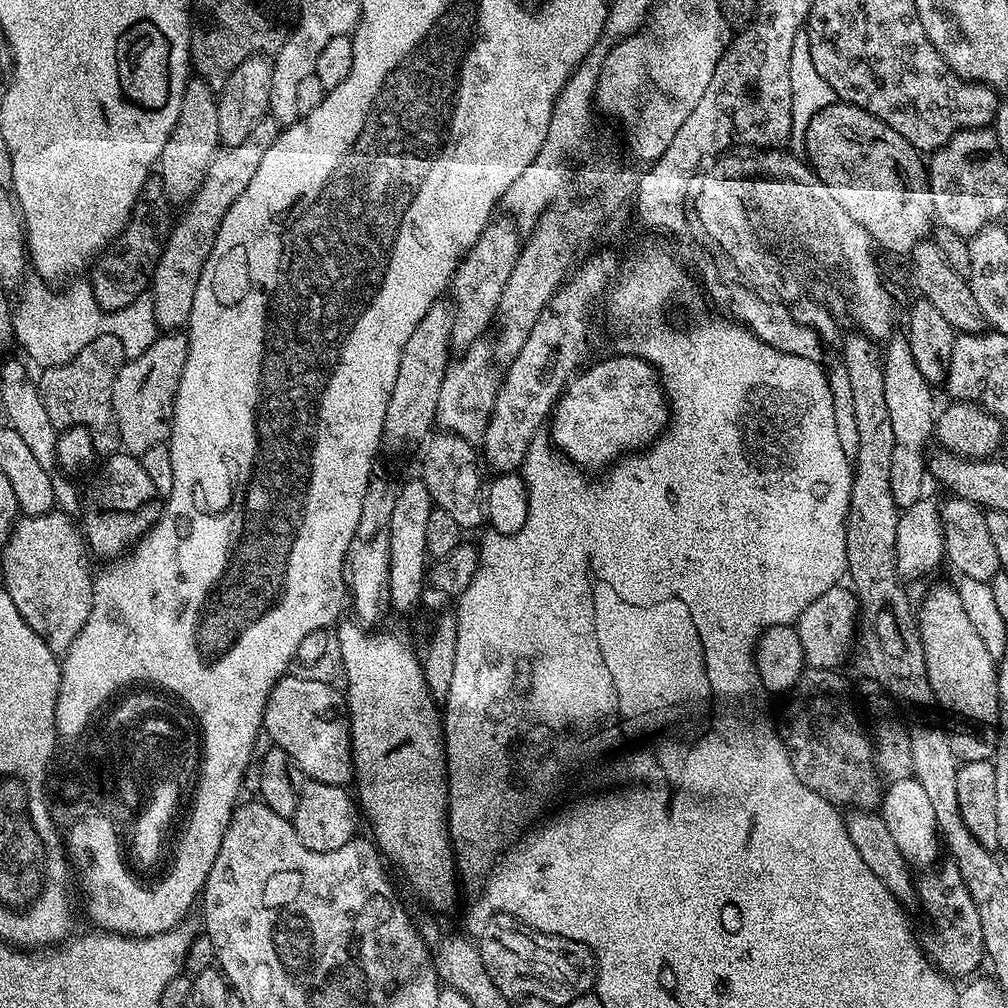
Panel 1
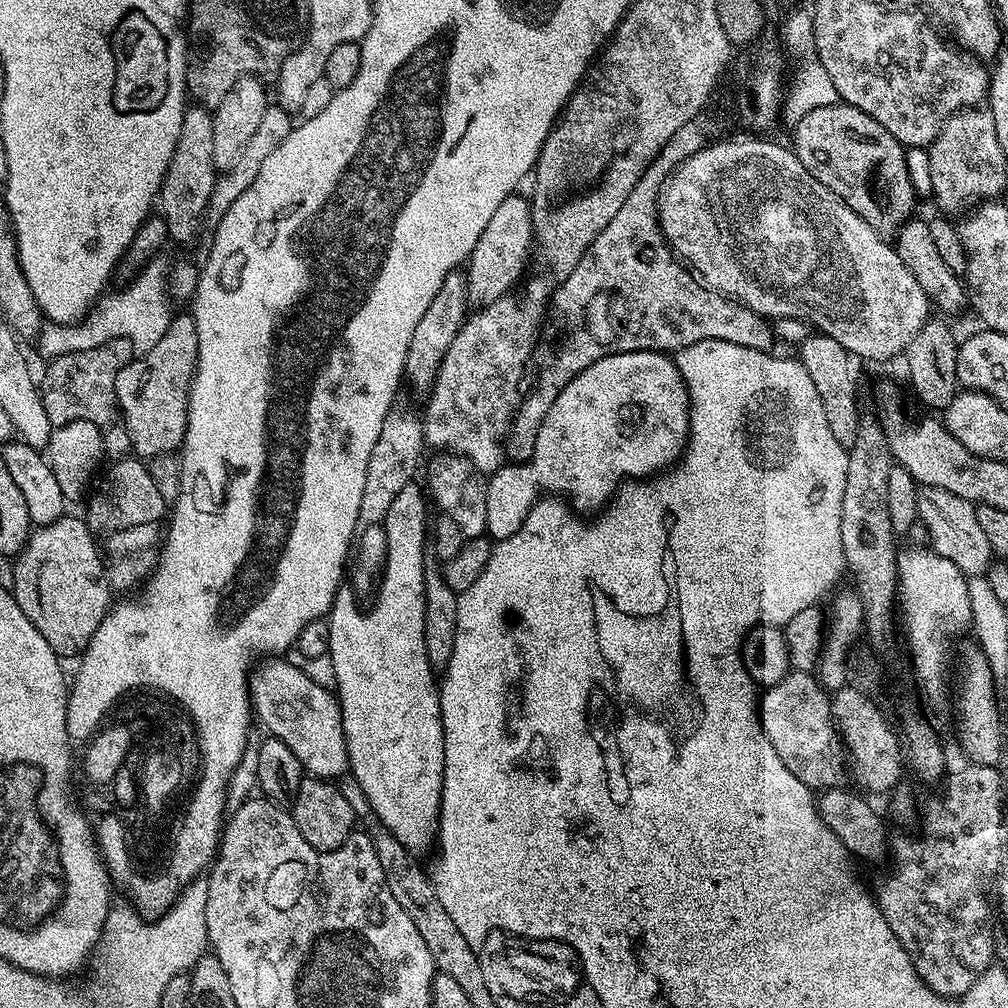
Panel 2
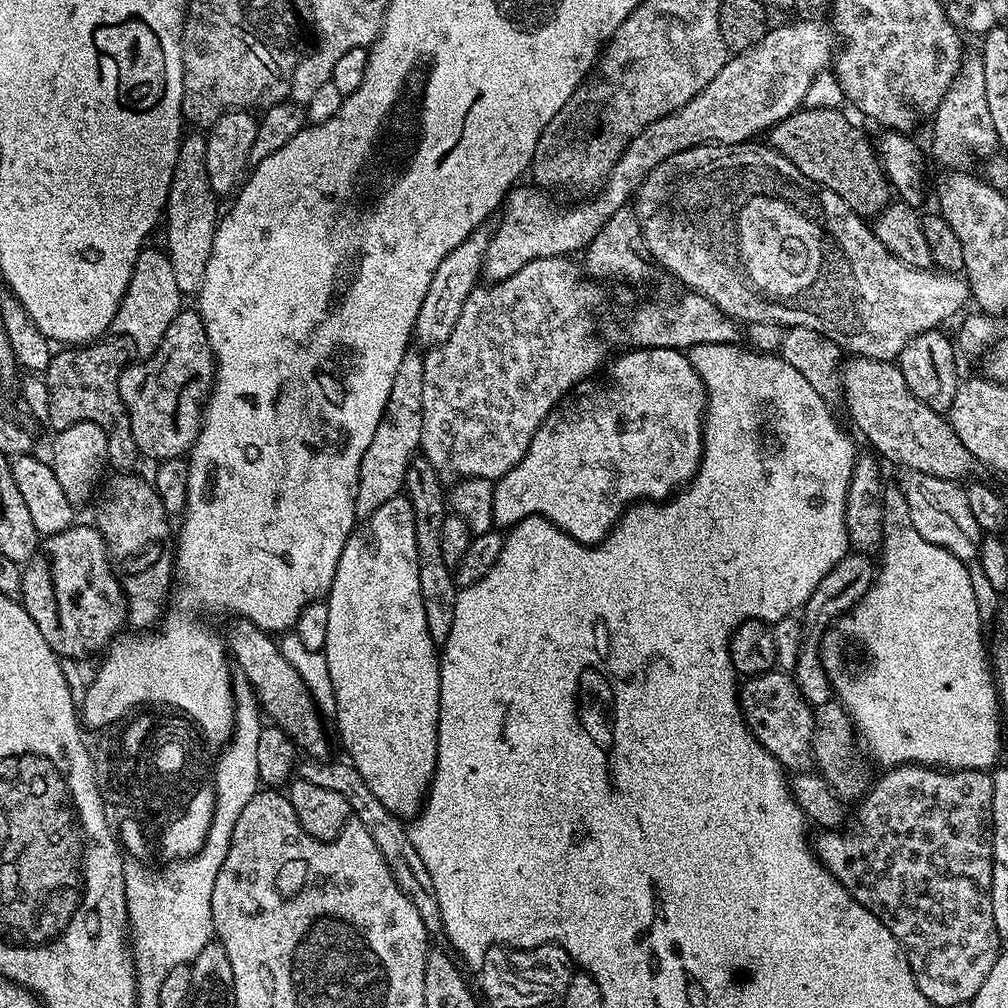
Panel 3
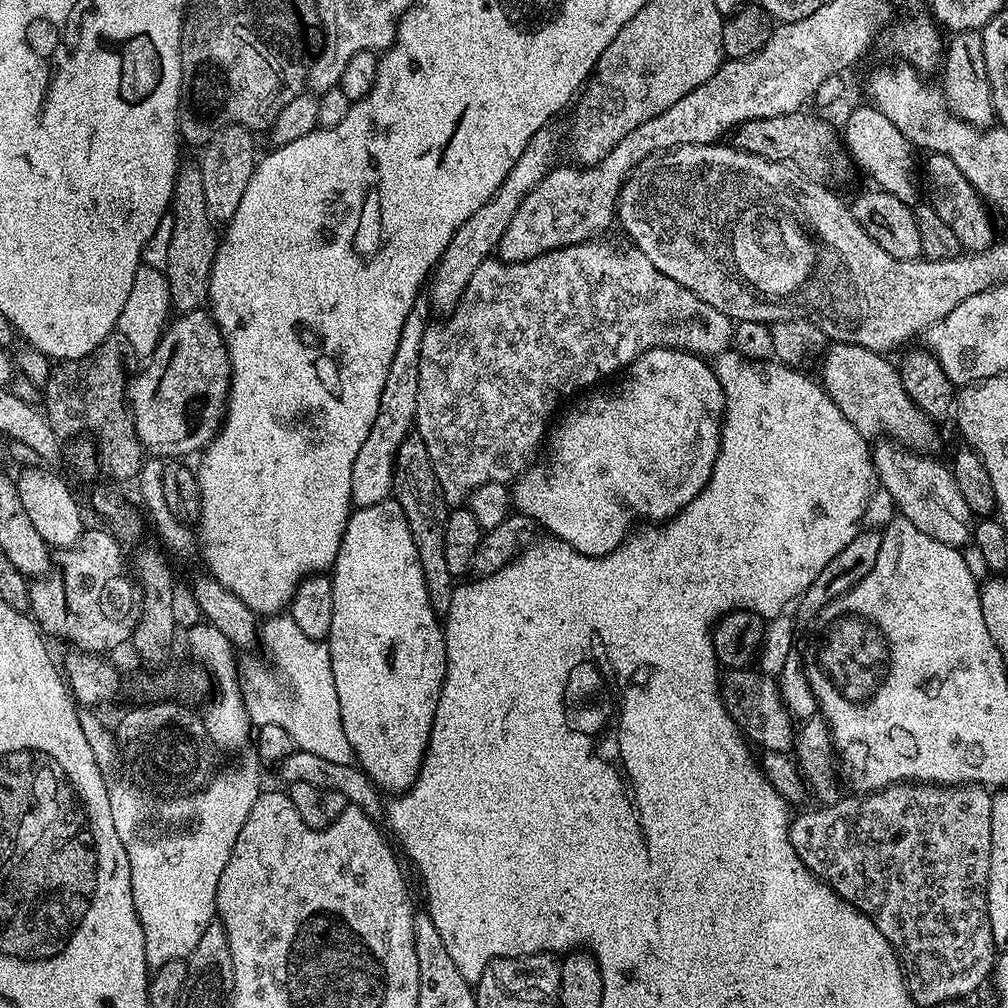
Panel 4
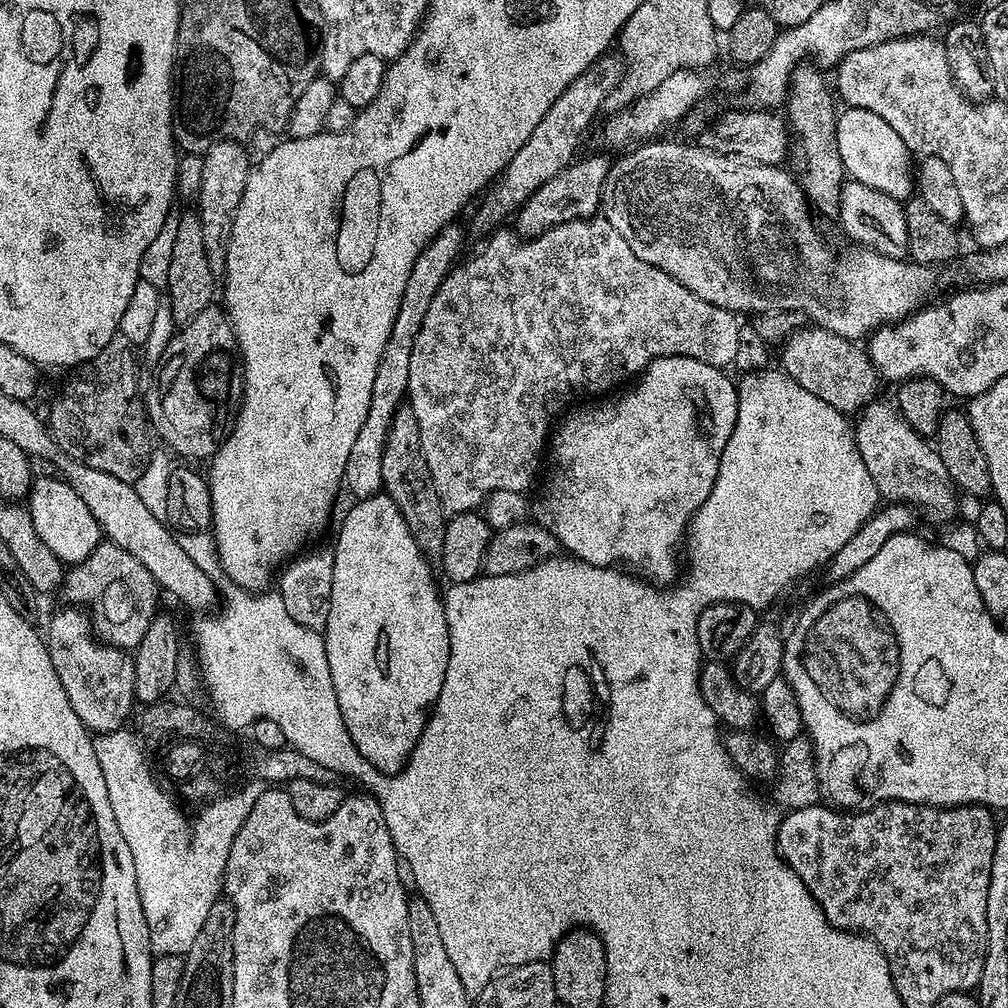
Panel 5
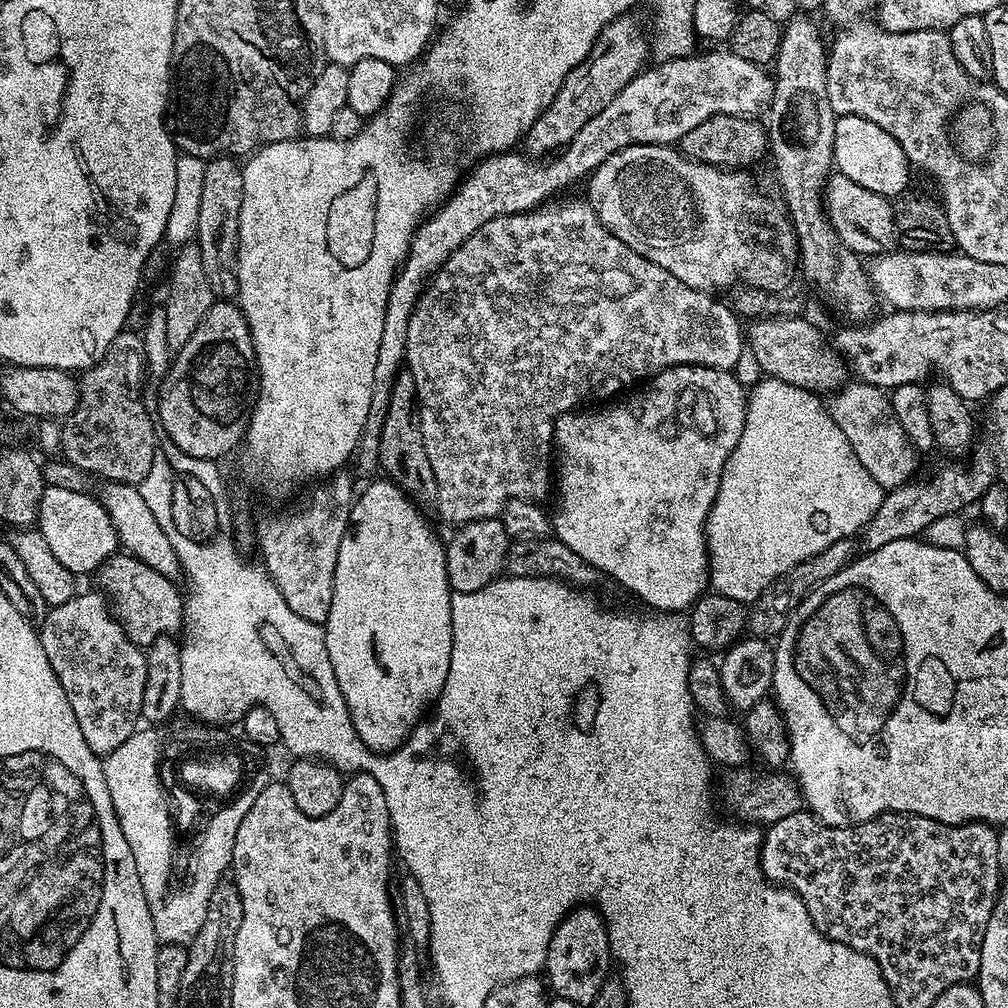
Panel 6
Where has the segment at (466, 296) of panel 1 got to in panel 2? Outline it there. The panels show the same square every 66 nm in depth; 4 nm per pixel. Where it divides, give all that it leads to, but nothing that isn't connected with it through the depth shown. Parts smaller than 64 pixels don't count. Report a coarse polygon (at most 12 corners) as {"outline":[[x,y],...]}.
{"outline":[[498,202],[466,261],[468,298],[507,296],[534,252],[532,210]]}

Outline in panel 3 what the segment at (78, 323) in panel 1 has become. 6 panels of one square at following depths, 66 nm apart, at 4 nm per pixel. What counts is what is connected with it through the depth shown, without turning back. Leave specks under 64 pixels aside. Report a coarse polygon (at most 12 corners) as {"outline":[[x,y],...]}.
{"outline":[[141,251],[111,326],[141,357],[182,310],[167,251]]}

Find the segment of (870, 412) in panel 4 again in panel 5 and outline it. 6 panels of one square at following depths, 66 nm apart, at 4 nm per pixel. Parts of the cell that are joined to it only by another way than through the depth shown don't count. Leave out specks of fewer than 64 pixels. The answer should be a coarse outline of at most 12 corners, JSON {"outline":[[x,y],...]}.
{"outline":[[799,327],[782,371],[839,412],[882,387],[867,351],[825,328]]}

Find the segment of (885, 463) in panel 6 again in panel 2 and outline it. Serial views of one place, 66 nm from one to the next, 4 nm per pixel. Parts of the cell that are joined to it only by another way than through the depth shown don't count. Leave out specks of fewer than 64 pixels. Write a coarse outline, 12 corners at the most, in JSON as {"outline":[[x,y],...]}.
{"outline":[[921,487],[927,543],[967,577],[994,557],[976,504]]}

